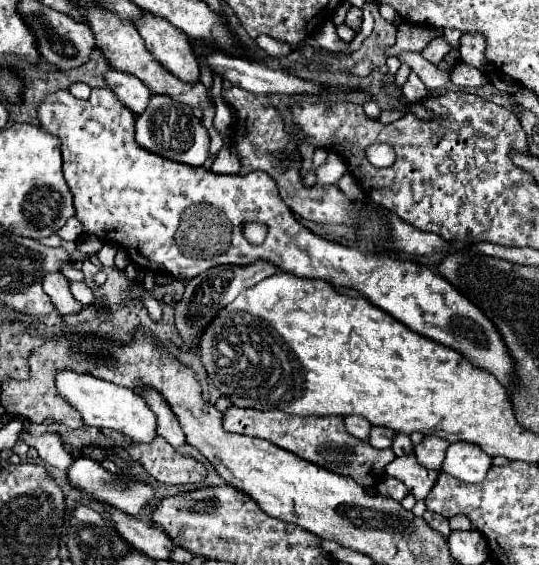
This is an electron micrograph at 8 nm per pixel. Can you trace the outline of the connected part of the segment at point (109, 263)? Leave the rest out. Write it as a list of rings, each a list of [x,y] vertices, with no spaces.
[[[105,244],[101,250],[99,250],[99,260],[101,260],[101,264],[105,266],[105,268],[115,268],[115,262],[113,262],[113,258],[115,258],[115,252],[117,252],[117,246],[109,246],[109,244]]]

